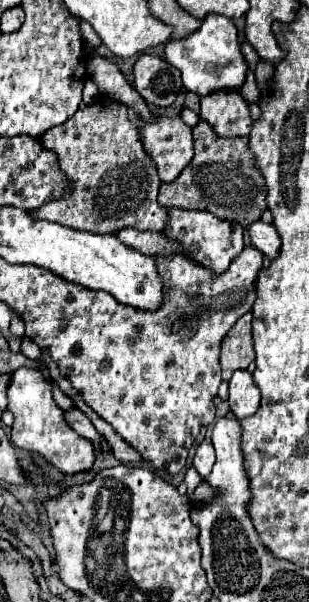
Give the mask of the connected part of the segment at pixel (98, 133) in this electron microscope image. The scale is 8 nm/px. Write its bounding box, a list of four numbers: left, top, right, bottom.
[31,97,169,235]

